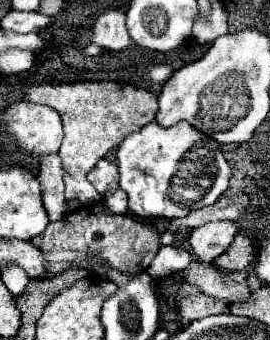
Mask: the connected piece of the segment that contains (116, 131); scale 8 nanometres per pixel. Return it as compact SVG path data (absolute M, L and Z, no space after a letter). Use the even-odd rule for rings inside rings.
M69 82L69 84L33 84L23 100L35 104L47 104L63 118L65 140L59 148L65 170L65 198L79 200L83 204L101 202L101 194L91 186L87 174L91 168L125 136L153 122L157 114L157 98L141 88L123 82Z

